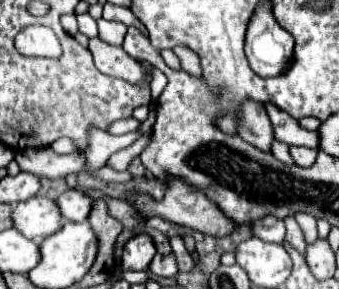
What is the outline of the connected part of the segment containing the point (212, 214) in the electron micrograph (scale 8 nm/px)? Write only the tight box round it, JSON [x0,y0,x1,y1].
[137,180,239,238]

